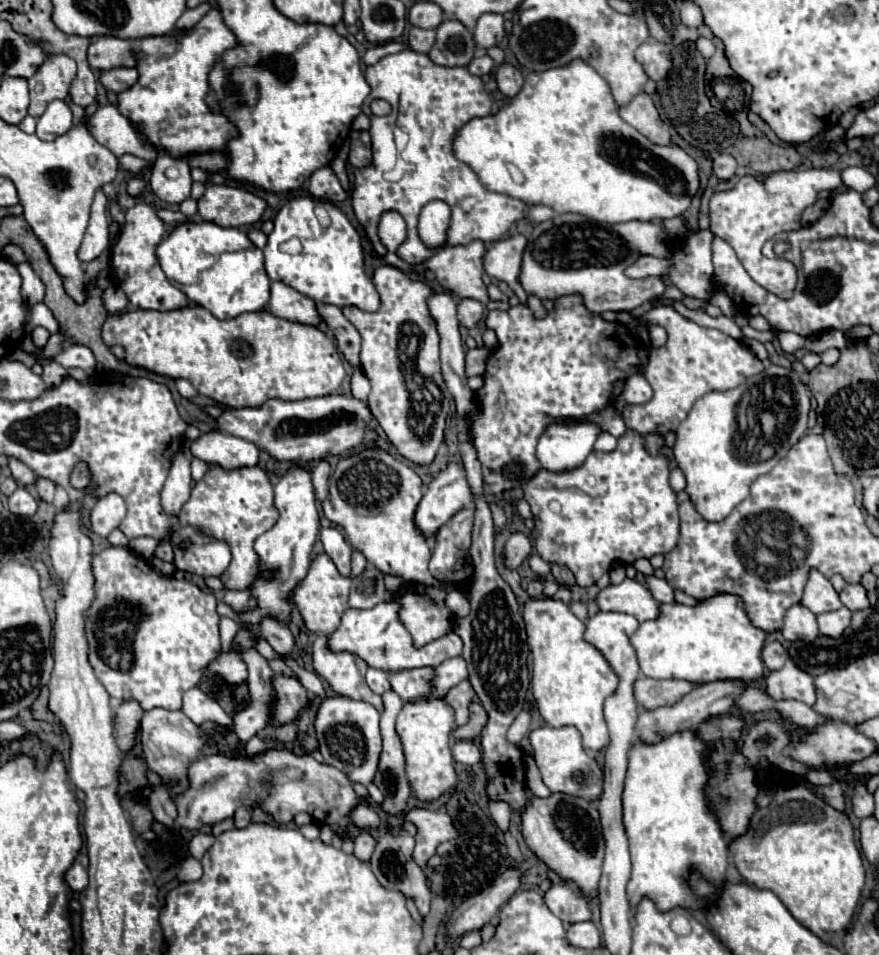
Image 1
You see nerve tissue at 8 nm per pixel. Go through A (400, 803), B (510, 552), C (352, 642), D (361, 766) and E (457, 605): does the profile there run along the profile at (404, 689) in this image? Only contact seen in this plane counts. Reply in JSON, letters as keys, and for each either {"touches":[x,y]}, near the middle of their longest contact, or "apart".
{"A":{"touches":[398,695]},"B":"apart","C":{"touches":[410,668]},"D":"apart","E":"apart"}

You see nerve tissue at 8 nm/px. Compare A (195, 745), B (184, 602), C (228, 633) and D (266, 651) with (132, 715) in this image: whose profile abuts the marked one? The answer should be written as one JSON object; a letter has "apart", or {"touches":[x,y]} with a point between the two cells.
{"A":{"touches":[140,727]},"B":{"touches":[135,701]},"C":"apart","D":"apart"}

